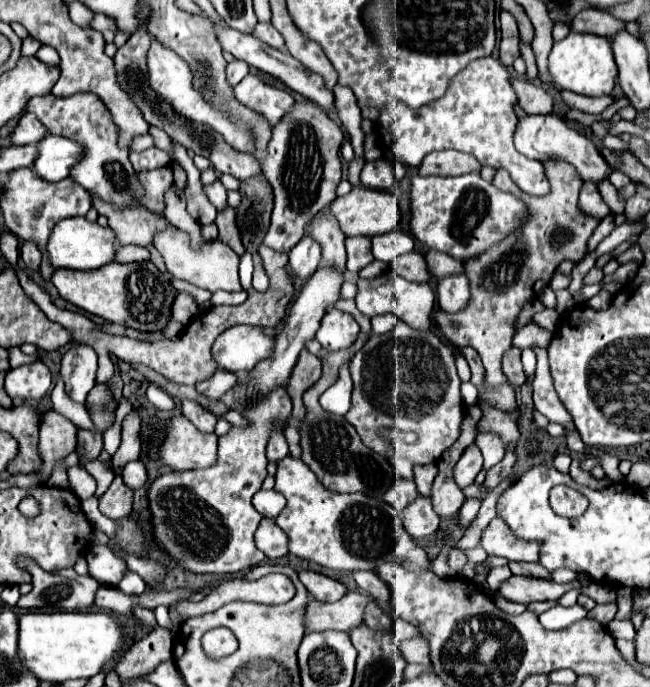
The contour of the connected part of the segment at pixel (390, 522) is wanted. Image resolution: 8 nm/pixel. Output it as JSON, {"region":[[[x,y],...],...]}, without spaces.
{"region":[[[285,456],[277,464],[275,490],[287,498],[285,510],[275,518],[289,536],[289,552],[333,570],[371,570],[393,560],[395,550],[395,510],[361,492],[337,494],[323,488],[303,460]]]}

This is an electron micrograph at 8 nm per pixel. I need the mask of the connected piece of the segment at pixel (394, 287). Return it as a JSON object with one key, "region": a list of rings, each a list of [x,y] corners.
{"region":[[[383,272],[377,278],[357,278],[357,308],[367,314],[367,316],[379,316],[379,314],[387,314],[393,312],[397,318],[401,318],[403,322],[407,322],[411,328],[415,330],[429,330],[433,326],[431,322],[431,314],[433,314],[433,306],[435,306],[435,292],[431,290],[429,284],[417,284],[417,282],[409,282],[405,278],[401,278],[399,274]]]}

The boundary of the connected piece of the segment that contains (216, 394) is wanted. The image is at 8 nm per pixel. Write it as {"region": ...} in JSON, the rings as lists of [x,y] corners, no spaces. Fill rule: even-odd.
{"region":[[[215,370],[213,376],[209,376],[207,380],[201,380],[199,384],[195,384],[195,388],[209,396],[209,398],[221,398],[227,390],[231,390],[237,384],[237,376],[227,372],[227,370]]]}

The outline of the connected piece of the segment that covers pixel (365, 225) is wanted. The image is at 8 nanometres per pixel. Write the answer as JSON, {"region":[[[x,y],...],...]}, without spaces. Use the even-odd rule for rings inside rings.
{"region":[[[355,186],[347,196],[337,198],[327,212],[339,222],[341,230],[345,236],[367,236],[373,238],[377,234],[385,234],[395,230],[401,224],[401,208],[399,200],[391,192],[379,192],[379,190],[369,190],[363,186]]]}

